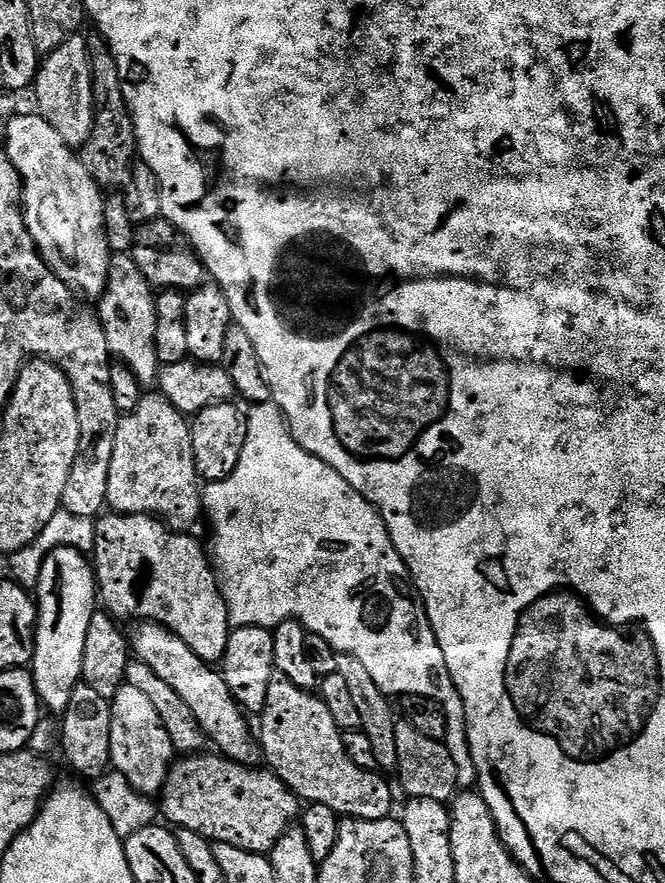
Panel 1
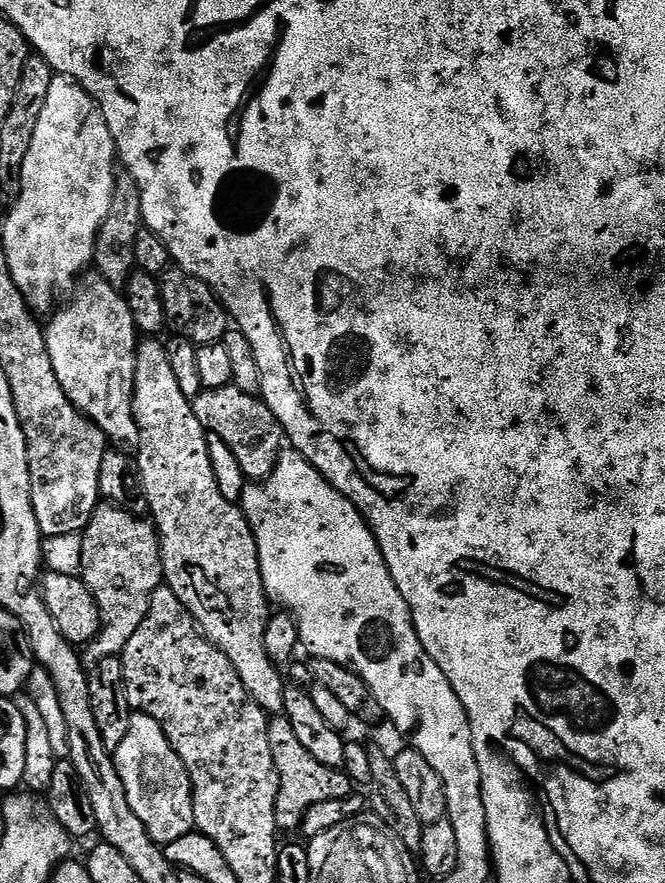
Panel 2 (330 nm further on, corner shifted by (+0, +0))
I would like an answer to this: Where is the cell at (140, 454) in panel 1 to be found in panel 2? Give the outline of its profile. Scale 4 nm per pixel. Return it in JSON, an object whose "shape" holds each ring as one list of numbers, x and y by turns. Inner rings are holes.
{"shape":[[101,503,94,510,90,522,83,530,82,579,96,598,96,605,100,608,100,633,86,645,86,656,89,661,95,662,102,658,120,656,126,642,134,638,134,630,142,626,146,614,150,610,150,602,154,594,165,583,164,562,160,553,160,534,151,519,143,515,128,511,127,507]]}

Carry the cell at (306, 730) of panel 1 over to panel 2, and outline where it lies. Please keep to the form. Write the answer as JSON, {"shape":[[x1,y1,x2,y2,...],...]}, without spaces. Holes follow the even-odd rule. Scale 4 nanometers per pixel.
{"shape":[[276,714,271,717,268,721,268,737,270,738,270,750,274,754,274,766,278,770,278,774,280,775,280,793,278,794,278,798,276,799,276,827,279,829,281,833,284,832,292,832,301,827,304,815,310,810,310,806,318,806,318,802,330,802,330,798,342,798,343,800,347,798,347,796,353,795,354,785,352,783,352,779,347,776,344,771,337,770,335,768,327,768,326,766,322,766,322,762,318,762,318,758,314,758,310,754,310,750,306,750,306,746,302,746,302,742,298,742,298,734,294,734,294,726,290,726,290,722,288,721,287,716,283,714]]}

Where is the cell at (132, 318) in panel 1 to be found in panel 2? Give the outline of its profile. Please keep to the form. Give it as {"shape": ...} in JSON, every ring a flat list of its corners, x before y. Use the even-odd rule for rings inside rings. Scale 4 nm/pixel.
{"shape":[[144,338,137,343,132,409,134,410,134,418,136,419,138,445,140,444,138,480,142,485,143,499,148,502,148,512,156,525,157,532,160,534,160,553,162,554,162,560,164,562,164,579,167,587,172,588,174,594,178,594,180,601,187,606,189,614,195,618,200,631,208,637,208,640,213,646,218,650,222,650,222,654,226,654,226,658,230,658,234,670,238,670,238,678,242,678,242,686,246,686,246,690,252,695,252,701,255,702,265,714,283,713,286,680,283,675,280,677,281,669,273,664,272,659,266,654,266,642,264,639,266,638,266,622,270,615,270,601,264,592,264,579,262,578,262,570,260,569,256,539,252,533,251,526,248,524,248,520,244,516,243,507,241,507,239,503,222,498,222,490,218,490,218,482,214,478,214,466,210,462,210,450,208,449,209,433,205,432,202,422,198,422,198,418,192,409,192,401,186,398,186,394,182,394,182,389,178,386,178,374,174,374,174,366,170,364,170,351,166,347,166,344,164,348,164,344,160,341,160,338]]}

